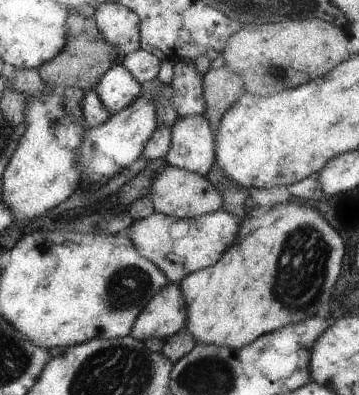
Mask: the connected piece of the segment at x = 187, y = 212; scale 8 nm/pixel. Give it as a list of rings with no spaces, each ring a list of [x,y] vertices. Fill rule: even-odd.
[[[167,164],[151,179],[151,187],[146,195],[153,201],[155,212],[175,218],[196,218],[221,210],[223,198],[206,176]]]

